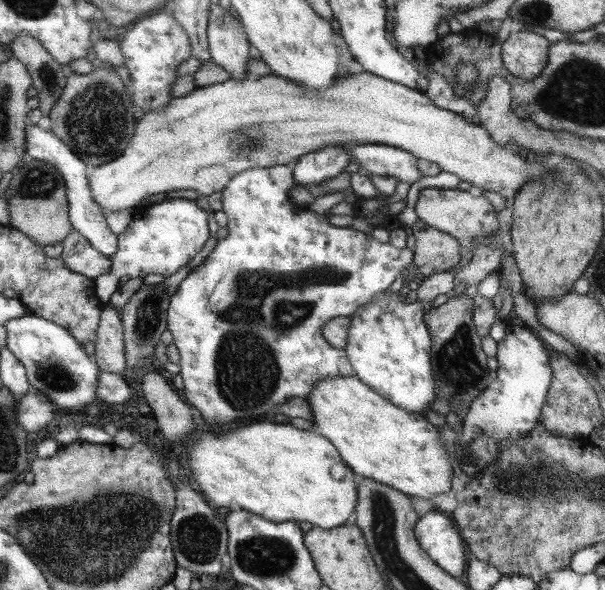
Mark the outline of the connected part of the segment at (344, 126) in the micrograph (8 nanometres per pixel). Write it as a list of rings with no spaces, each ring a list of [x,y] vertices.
[[[366,72],[357,74],[348,74],[347,76],[337,77],[329,86],[325,88],[307,88],[301,86],[299,83],[293,82],[292,80],[275,76],[274,74],[265,75],[254,79],[253,77],[246,77],[242,81],[232,81],[227,79],[222,83],[213,83],[203,88],[196,88],[187,95],[182,97],[175,97],[170,102],[166,102],[163,110],[155,112],[154,110],[145,113],[140,119],[139,124],[136,125],[136,131],[133,134],[133,138],[130,138],[128,145],[124,148],[123,154],[119,155],[114,161],[90,168],[87,173],[89,190],[92,201],[95,204],[104,209],[103,211],[122,211],[122,209],[128,209],[128,207],[135,208],[141,203],[145,197],[150,195],[156,195],[156,193],[167,193],[168,191],[175,191],[177,194],[190,194],[190,195],[202,195],[209,196],[214,192],[221,192],[225,189],[225,186],[233,179],[233,177],[241,173],[241,171],[249,170],[251,167],[272,167],[272,166],[285,166],[289,161],[298,159],[301,155],[316,151],[318,149],[324,149],[325,147],[338,146],[357,146],[364,144],[378,144],[390,147],[397,147],[410,152],[413,156],[417,156],[417,159],[426,160],[428,162],[435,163],[441,171],[446,173],[453,173],[462,181],[467,181],[474,187],[481,187],[481,189],[488,191],[495,191],[502,197],[510,198],[516,195],[516,191],[520,189],[526,182],[534,180],[542,180],[543,175],[547,174],[550,169],[549,160],[544,158],[538,158],[534,162],[534,165],[526,164],[526,160],[521,158],[517,153],[503,145],[500,147],[494,143],[494,140],[489,137],[489,133],[486,129],[482,128],[478,124],[470,124],[466,122],[464,117],[455,114],[454,112],[448,111],[446,108],[440,108],[435,105],[425,93],[414,91],[412,88],[406,87],[401,83],[394,83],[390,80],[382,79],[377,75],[372,75]]]

